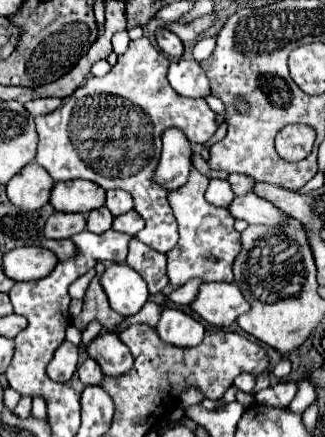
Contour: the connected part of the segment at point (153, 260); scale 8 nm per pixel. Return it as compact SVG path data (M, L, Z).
M135 237L129 241L127 265L145 279L151 295L159 293L169 283L167 273L165 273L165 263L167 263L167 257L163 253L151 249L149 245L141 243Z

